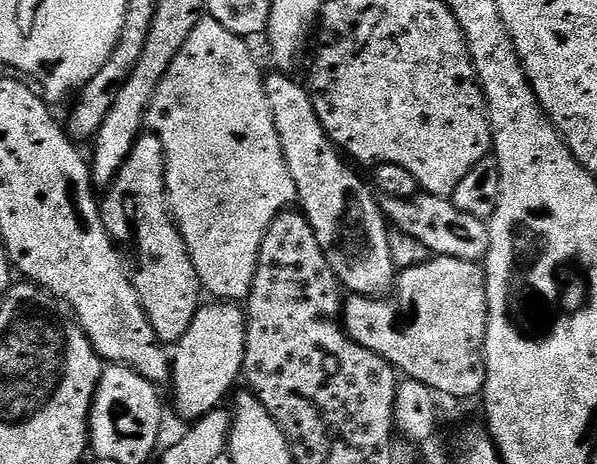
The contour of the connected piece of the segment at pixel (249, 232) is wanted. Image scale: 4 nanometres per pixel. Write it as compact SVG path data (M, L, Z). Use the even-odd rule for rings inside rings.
M209 18L199 20L193 34L188 38L188 42L184 42L180 54L176 54L168 74L160 82L160 86L146 111L145 127L153 135L160 138L160 142L166 151L166 190L174 223L177 224L178 233L182 235L188 246L188 254L196 266L196 274L200 278L203 289L209 295L210 292L214 295L211 297L222 302L242 302L249 296L254 275L258 269L258 255L262 249L266 231L270 229L274 219L282 212L287 211L298 198L296 182L292 180L292 174L288 170L288 162L284 158L284 150L274 125L274 115L270 109L270 97L264 83L264 72L258 69L258 64L254 61L254 56L250 53L250 48L246 44L249 43L243 37L224 30L224 26L220 26L220 22Z

